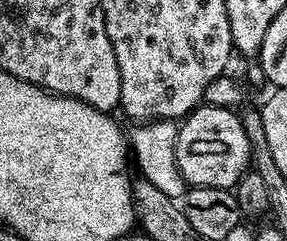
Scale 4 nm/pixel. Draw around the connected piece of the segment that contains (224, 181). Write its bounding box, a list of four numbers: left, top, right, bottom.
[176,104,250,190]

